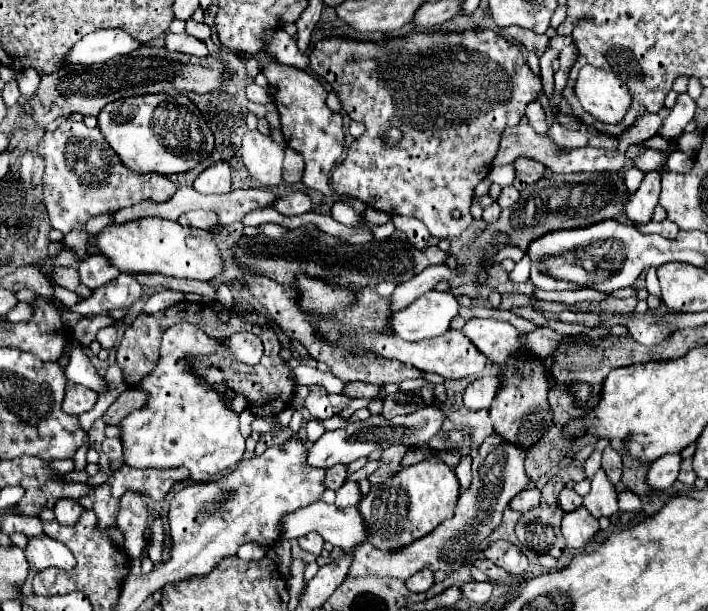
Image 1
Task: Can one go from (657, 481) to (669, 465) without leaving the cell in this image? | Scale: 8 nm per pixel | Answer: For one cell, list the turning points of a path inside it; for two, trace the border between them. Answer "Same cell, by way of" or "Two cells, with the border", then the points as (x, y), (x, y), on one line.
Same cell, by way of (654, 474)

